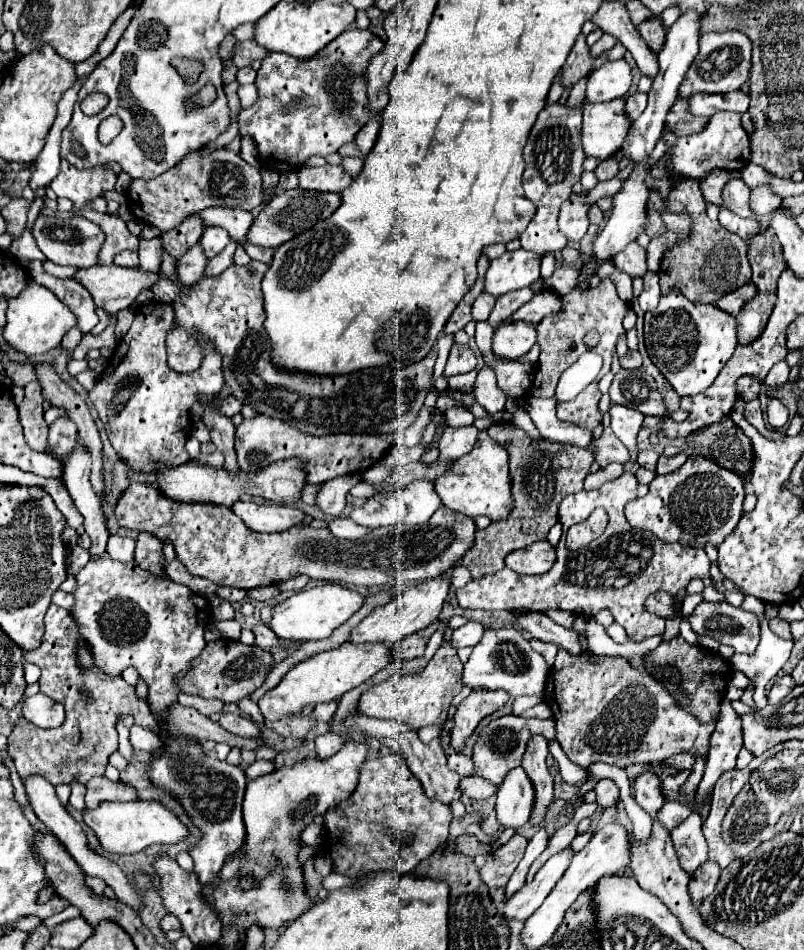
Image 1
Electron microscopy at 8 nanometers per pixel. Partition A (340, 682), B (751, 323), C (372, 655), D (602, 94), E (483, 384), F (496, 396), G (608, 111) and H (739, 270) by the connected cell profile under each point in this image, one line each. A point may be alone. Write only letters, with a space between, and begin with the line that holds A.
A C
B
D
E F
G
H

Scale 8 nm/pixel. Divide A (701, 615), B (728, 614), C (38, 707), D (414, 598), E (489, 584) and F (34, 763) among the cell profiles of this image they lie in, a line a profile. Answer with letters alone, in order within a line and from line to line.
A B
C
D
E
F

